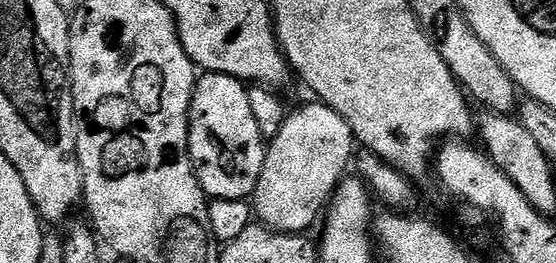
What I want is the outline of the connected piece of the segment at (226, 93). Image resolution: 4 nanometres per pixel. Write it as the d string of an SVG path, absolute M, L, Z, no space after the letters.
M204 72L196 81L196 89L190 102L188 115L188 149L192 155L192 168L200 185L204 187L204 195L212 200L234 198L248 200L256 189L258 174L262 174L266 141L258 130L258 122L250 111L250 98L245 81L221 72Z

